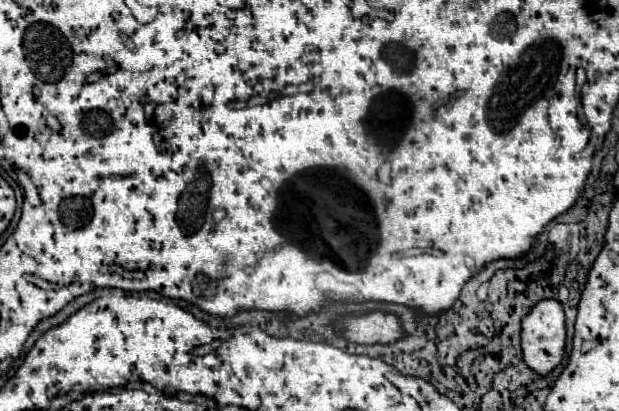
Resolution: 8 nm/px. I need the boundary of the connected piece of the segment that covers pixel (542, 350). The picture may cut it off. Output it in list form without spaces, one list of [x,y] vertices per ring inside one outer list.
[[[541,300],[523,318],[521,346],[523,346],[525,364],[541,376],[547,376],[555,366],[561,364],[565,354],[565,314],[563,314],[563,306],[557,300]]]

